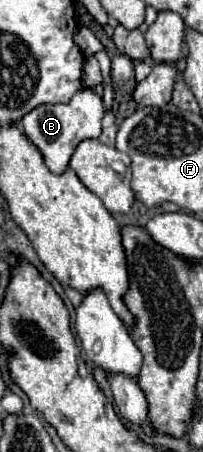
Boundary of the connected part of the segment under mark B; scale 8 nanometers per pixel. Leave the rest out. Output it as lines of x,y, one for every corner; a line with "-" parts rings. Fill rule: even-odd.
82,89
72,97
72,101
68,105
40,105
34,111
30,111
28,115
24,115
20,123
22,123
24,135
42,153
46,167
52,173
60,175
66,171
68,161
80,141
100,137
102,117
104,117
102,99
92,89

